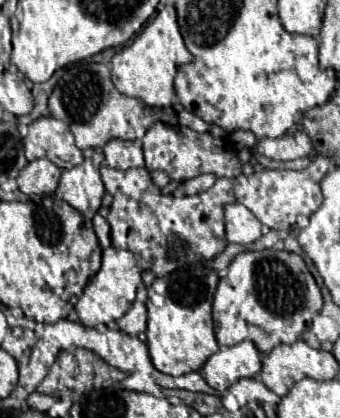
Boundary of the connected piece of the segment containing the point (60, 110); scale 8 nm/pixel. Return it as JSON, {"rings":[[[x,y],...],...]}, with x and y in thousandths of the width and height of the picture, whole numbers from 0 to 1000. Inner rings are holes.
{"rings":[[[238,146],[191,165],[144,232],[144,266],[156,280],[191,289],[209,304],[221,342],[238,356],[303,352],[321,333],[415,333],[462,285],[485,285],[485,266],[344,222],[326,199],[321,160],[268,146]]]}

